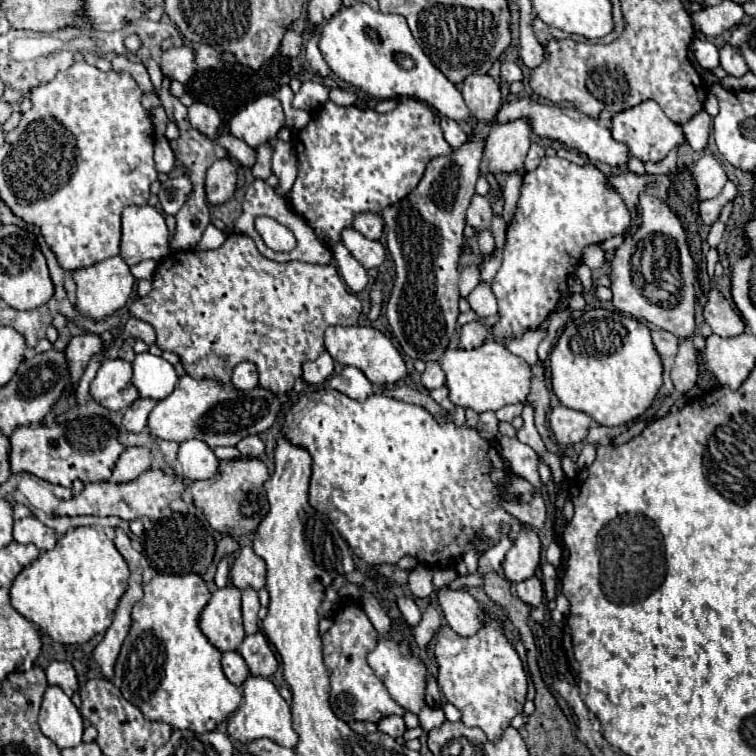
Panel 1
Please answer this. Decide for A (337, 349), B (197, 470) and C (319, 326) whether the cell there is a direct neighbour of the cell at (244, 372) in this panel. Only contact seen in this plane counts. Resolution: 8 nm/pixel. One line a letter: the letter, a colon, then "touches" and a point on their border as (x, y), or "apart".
A: apart
B: apart
C: touches (252, 364)

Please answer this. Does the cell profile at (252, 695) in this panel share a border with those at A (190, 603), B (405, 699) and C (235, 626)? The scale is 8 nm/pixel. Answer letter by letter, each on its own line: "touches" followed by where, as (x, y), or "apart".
A: touches (239, 704)
B: apart
C: apart

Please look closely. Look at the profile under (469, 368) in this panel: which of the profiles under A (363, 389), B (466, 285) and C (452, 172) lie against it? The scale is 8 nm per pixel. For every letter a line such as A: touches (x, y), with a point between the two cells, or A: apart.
A: apart
B: apart
C: touches (444, 351)

